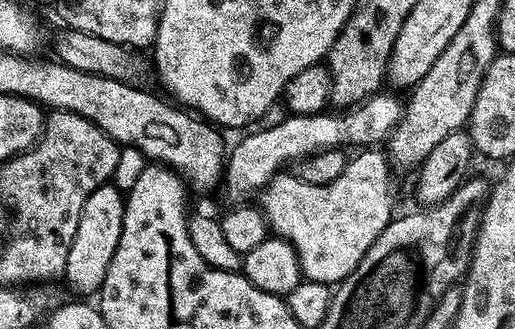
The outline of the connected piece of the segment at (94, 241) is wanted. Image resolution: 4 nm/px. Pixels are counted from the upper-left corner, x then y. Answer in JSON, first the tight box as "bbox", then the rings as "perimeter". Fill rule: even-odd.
{"bbox":[63,183,125,295],"perimeter":[[[109,183],[98,187],[90,199],[86,199],[86,207],[82,207],[82,215],[78,215],[78,231],[74,231],[74,243],[70,243],[70,255],[66,255],[66,267],[63,280],[68,280],[68,285],[73,289],[73,294],[88,295],[84,293],[99,294],[102,283],[106,279],[106,271],[110,271],[110,259],[114,259],[114,247],[118,247],[118,239],[122,239],[122,219],[124,218],[125,194],[117,189],[115,184]]]}

